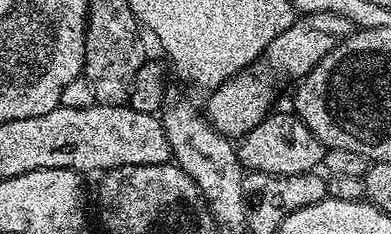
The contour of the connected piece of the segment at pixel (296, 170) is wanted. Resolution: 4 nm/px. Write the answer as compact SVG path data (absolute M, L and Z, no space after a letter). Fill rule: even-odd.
M272 111L253 130L238 141L239 162L248 173L264 172L267 176L288 176L316 171L323 163L323 143L290 111Z

